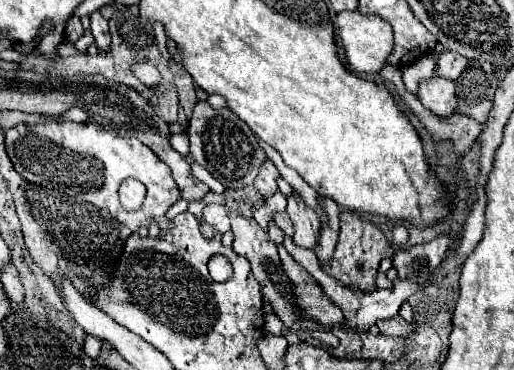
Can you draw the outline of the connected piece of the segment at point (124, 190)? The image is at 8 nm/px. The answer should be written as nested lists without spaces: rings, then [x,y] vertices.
[[[134,178],[126,179],[118,191],[121,205],[127,211],[140,207],[141,202],[144,201],[143,196],[145,196],[145,193],[145,186]]]

